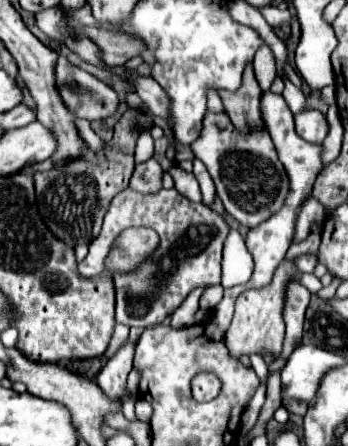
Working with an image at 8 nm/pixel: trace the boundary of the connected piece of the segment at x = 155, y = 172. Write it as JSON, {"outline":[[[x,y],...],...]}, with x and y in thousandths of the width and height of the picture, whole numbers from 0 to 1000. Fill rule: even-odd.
{"outline":[[[431,354],[425,363],[408,363],[391,372],[385,390],[379,390],[379,404],[374,404],[374,417],[397,430],[454,430],[466,422],[466,372]]]}

